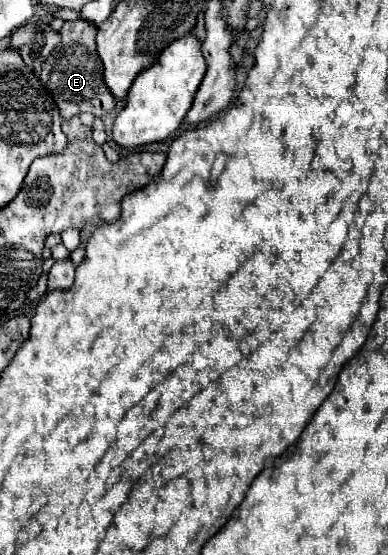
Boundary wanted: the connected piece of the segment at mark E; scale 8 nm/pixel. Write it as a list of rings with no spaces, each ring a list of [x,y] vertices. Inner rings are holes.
[[[86,20],[64,22],[64,26],[60,28],[60,46],[50,52],[50,56],[42,66],[40,82],[54,98],[60,116],[64,120],[70,120],[74,114],[82,112],[92,112],[94,116],[102,116],[116,106],[116,100],[102,78],[102,64],[96,54],[94,36],[96,28]]]

